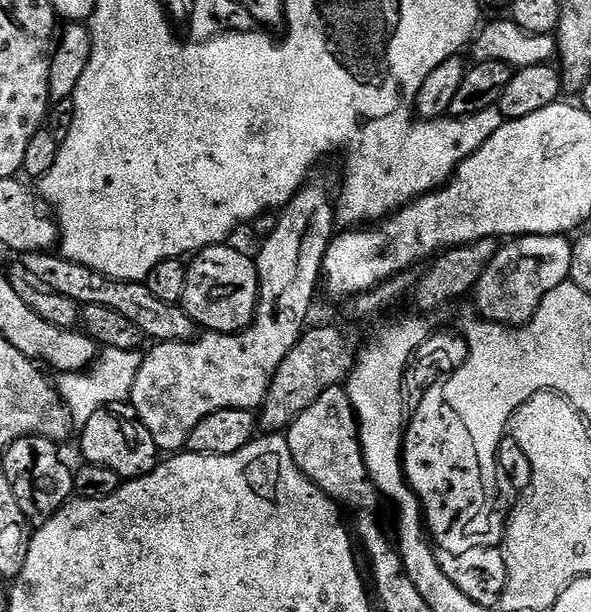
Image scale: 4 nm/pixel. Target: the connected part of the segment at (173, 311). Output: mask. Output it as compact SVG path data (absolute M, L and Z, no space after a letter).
M57 251L43 253L22 253L19 263L35 279L39 279L41 288L53 293L73 299L77 305L84 307L111 307L111 311L119 311L119 315L131 319L135 327L144 333L150 342L163 341L191 341L198 336L199 328L195 322L185 314L180 305L163 303L163 299L155 299L151 291L139 281L116 281L83 263L75 263L71 259L61 256Z

